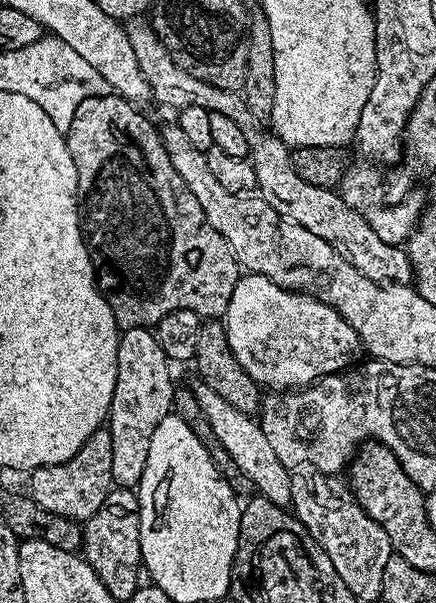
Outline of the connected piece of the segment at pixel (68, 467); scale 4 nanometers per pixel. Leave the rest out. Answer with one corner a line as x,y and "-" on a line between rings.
107,427
97,428
94,434
66,462
58,462
50,466
31,469
27,473
28,487
27,496
33,499
43,510
50,510
53,514
75,522
88,520
106,502
108,493
112,491
112,471
110,461
112,454
112,436

